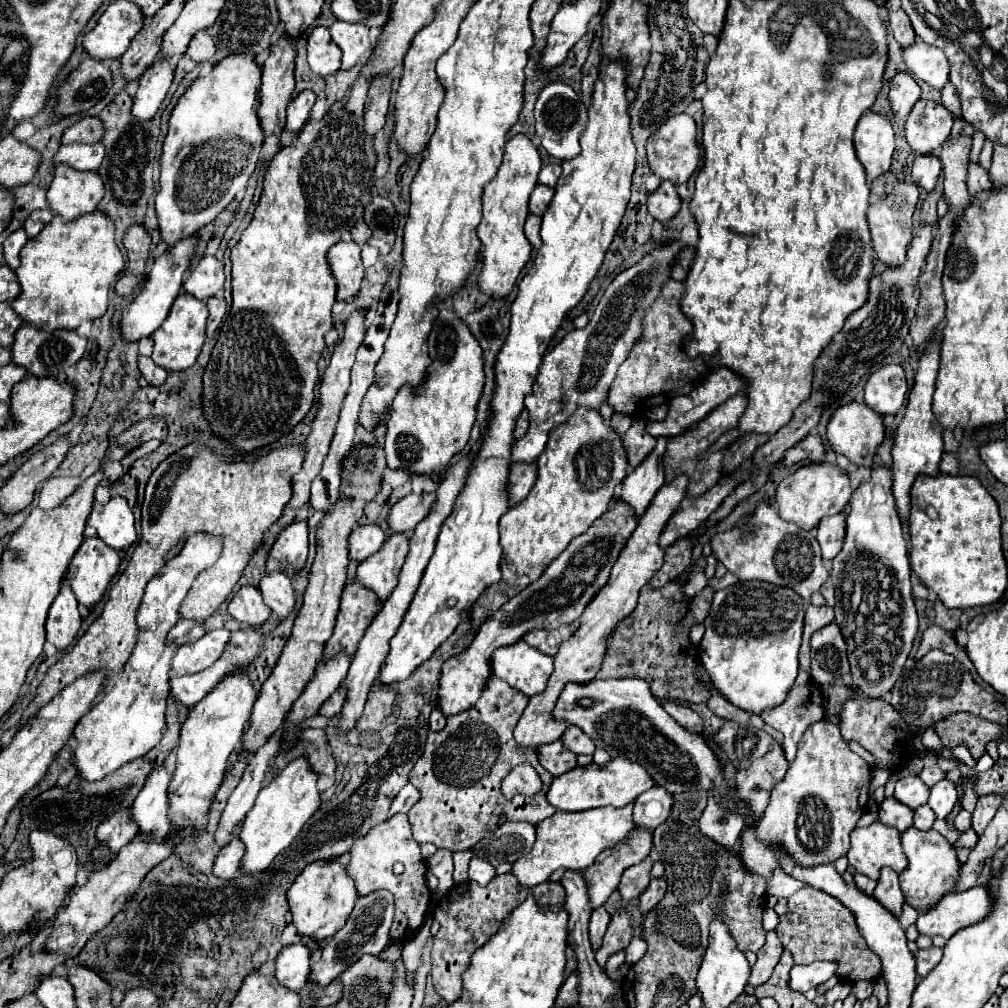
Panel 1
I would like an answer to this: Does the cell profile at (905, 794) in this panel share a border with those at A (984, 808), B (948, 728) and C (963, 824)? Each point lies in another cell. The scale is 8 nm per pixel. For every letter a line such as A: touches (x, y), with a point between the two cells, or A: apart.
A: apart
B: apart
C: apart

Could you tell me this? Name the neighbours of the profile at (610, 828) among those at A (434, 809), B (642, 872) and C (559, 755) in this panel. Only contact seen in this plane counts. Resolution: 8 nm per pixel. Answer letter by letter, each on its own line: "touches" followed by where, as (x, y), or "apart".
A: touches (546, 817)
B: apart
C: apart

